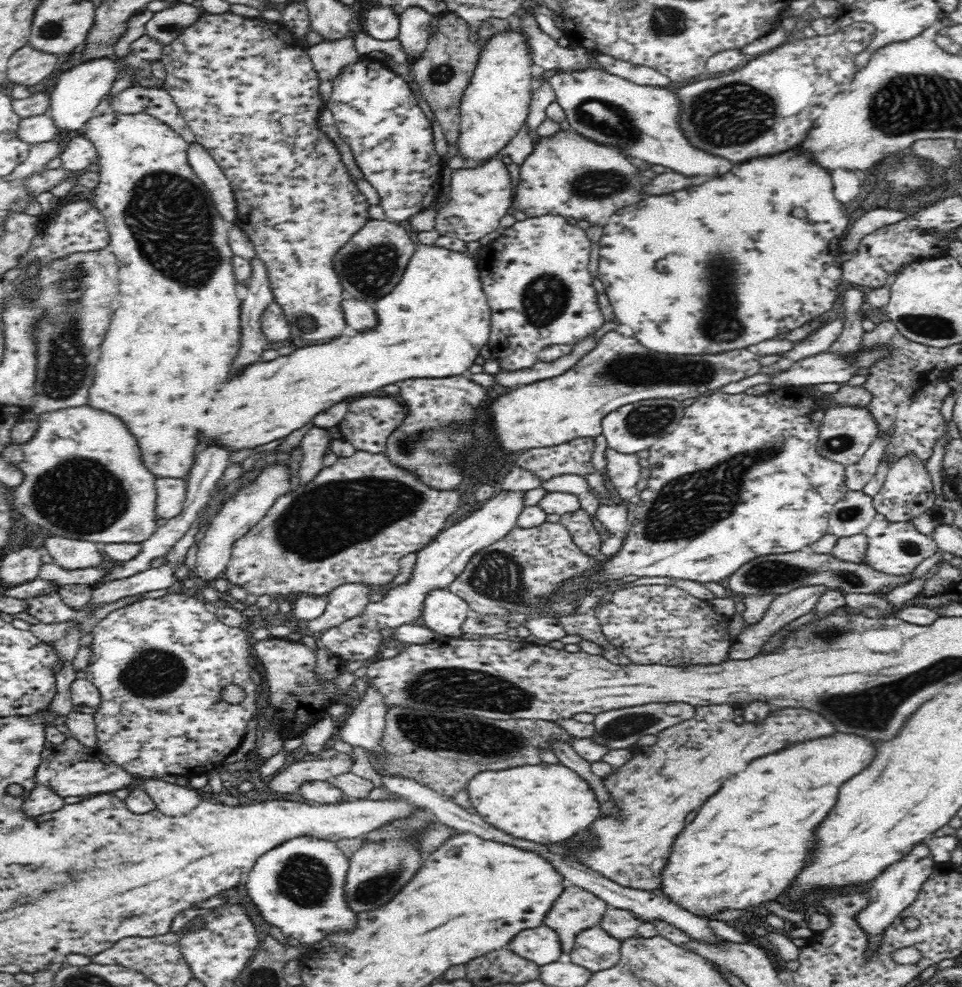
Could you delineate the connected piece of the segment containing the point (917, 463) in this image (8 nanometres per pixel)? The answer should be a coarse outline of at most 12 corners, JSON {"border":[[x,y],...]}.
{"border":[[906,454],[890,464],[876,512],[911,521],[934,504],[925,463]]}

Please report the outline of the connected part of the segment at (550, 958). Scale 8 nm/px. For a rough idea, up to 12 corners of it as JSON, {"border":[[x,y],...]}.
{"border":[[544,924],[522,930],[508,948],[539,967],[564,958]]}

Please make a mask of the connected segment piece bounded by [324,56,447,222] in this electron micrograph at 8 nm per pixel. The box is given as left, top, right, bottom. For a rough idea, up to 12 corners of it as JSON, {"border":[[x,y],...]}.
{"border":[[390,63],[348,64],[324,105],[386,219],[436,204],[432,124]]}

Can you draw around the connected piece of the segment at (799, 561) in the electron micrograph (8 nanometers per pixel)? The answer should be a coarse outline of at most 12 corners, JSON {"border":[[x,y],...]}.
{"border":[[811,550],[769,554],[727,578],[745,595],[827,590],[874,594],[914,578]]}

